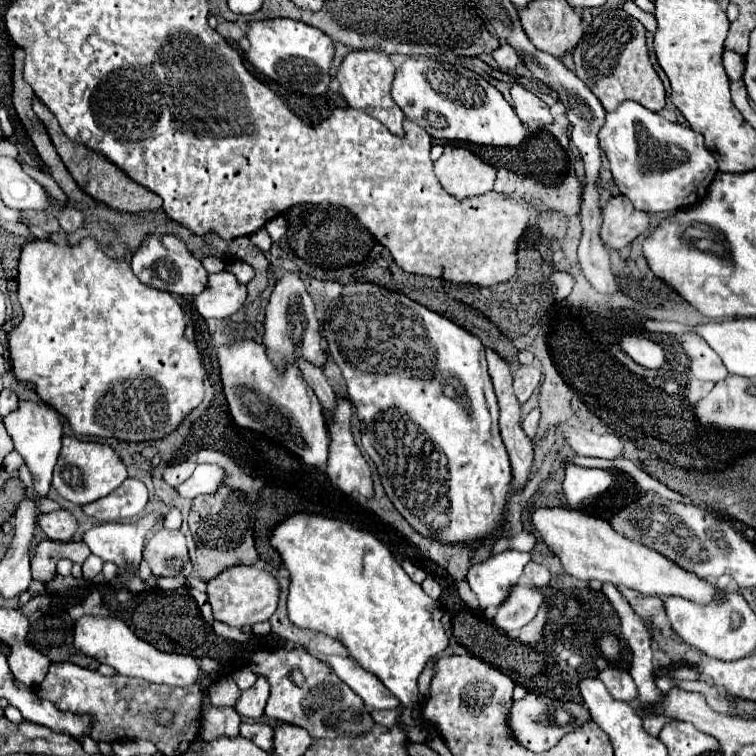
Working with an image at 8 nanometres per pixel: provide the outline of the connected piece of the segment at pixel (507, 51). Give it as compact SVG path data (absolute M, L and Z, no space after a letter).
M502 44L500 48L496 48L496 50L492 52L492 56L494 56L494 60L498 62L498 66L500 66L502 70L510 70L510 68L514 68L514 66L518 66L518 64L522 62L520 56L516 54L516 50L510 48L508 44Z

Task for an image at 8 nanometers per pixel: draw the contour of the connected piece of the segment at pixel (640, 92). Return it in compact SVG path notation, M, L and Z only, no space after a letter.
M624 10L612 16L594 18L580 44L574 48L574 64L578 76L592 78L592 92L600 98L606 112L614 112L624 100L634 100L652 112L660 112L666 104L666 90L652 68L646 48L646 28Z

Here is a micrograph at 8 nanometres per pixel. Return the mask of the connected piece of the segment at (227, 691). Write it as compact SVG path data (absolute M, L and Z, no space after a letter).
M224 676L224 678L218 678L216 686L212 686L208 694L214 706L234 706L240 690L230 676Z

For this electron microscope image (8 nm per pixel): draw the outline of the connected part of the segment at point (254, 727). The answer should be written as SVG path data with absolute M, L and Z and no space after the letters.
M242 722L240 724L240 736L252 740L254 744L258 744L260 748L266 748L266 752L272 750L272 726L264 724L264 722Z

